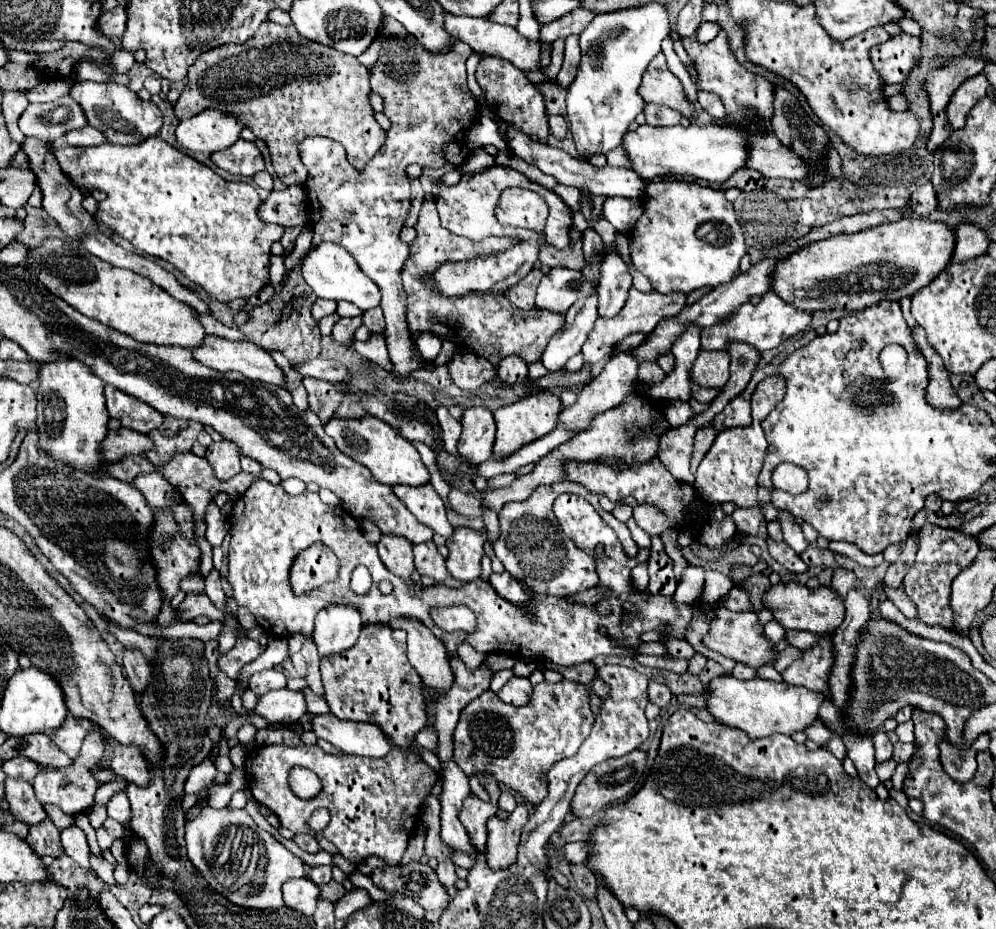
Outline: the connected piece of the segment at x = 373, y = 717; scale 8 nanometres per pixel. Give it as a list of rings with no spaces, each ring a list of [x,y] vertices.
[[[364,624],[358,644],[342,654],[324,658],[320,672],[326,692],[324,698],[336,718],[378,724],[390,736],[392,746],[400,750],[408,750],[416,732],[426,726],[422,724],[426,708],[420,676],[406,658],[406,644],[392,638],[388,624]]]

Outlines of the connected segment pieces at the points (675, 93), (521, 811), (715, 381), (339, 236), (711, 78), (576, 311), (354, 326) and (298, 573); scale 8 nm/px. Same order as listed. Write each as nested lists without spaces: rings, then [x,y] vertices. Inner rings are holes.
[[[660,52],[642,74],[642,84],[638,86],[638,94],[644,98],[644,102],[662,104],[668,108],[674,108],[684,118],[690,120],[690,124],[718,124],[706,110],[696,108],[686,92],[682,82],[668,70],[666,58]]]
[[[518,804],[510,814],[508,822],[500,822],[496,816],[488,822],[488,842],[486,842],[486,862],[494,870],[508,868],[516,860],[520,832],[528,820],[528,810]]]
[[[700,350],[690,378],[702,388],[722,388],[730,378],[729,363],[728,352]]]
[[[384,16],[378,36],[370,44],[370,48],[362,52],[362,56],[358,56],[358,60],[366,64],[366,68],[370,68],[372,92],[384,98],[384,114],[392,122],[390,130],[386,132],[386,144],[360,173],[348,164],[344,148],[338,142],[332,142],[328,138],[306,138],[300,144],[300,158],[308,168],[308,180],[304,186],[310,202],[310,226],[314,230],[312,242],[318,244],[322,240],[330,240],[340,244],[350,252],[350,256],[354,256],[358,268],[370,280],[374,280],[374,284],[378,284],[382,292],[380,306],[386,318],[386,346],[398,378],[406,378],[412,370],[424,367],[424,358],[414,348],[406,326],[406,292],[400,280],[402,264],[408,258],[408,244],[400,240],[400,228],[404,226],[406,214],[410,210],[410,182],[406,178],[406,166],[418,164],[422,168],[442,168],[446,164],[446,156],[442,150],[444,142],[456,140],[462,144],[466,130],[472,126],[472,120],[476,120],[478,104],[466,84],[464,66],[470,54],[474,52],[466,44],[454,42],[442,56],[430,56],[430,52],[426,52],[426,48],[422,48],[422,44],[418,44],[418,40],[414,40],[414,36],[410,36],[402,24],[398,24],[390,16]]]
[[[720,30],[720,34],[708,42],[708,44],[700,44],[696,38],[686,38],[682,40],[688,56],[694,60],[698,76],[700,76],[700,88],[714,92],[720,96],[728,116],[742,116],[742,108],[754,108],[754,112],[758,112],[758,116],[762,116],[762,120],[770,122],[772,120],[772,112],[774,112],[774,86],[770,82],[766,82],[764,78],[750,74],[748,70],[744,70],[738,60],[734,58],[734,54],[728,48],[728,38],[726,34]]]
[[[594,292],[594,296],[576,300],[570,312],[566,312],[564,316],[566,324],[562,332],[558,332],[558,336],[552,336],[540,358],[550,372],[560,370],[572,356],[580,352],[586,336],[590,334],[590,328],[594,328],[594,320],[598,318],[598,294]]]
[[[354,316],[354,318],[340,318],[334,324],[332,330],[332,338],[340,344],[350,344],[354,340],[354,332],[362,326],[362,316]]]
[[[310,544],[310,548],[298,552],[290,566],[290,588],[294,592],[310,592],[310,588],[322,588],[336,578],[338,558],[324,544]]]

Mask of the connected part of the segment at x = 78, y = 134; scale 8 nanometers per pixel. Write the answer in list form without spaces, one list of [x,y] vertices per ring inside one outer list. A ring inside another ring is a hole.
[[[84,126],[78,130],[66,132],[66,142],[70,146],[98,146],[98,144],[104,144],[106,138],[102,136],[100,130],[92,128],[92,126]]]

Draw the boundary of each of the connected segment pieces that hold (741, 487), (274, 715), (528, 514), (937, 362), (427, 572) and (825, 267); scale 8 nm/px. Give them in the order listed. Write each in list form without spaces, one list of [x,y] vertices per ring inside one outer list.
[[[754,420],[746,428],[730,428],[716,436],[712,448],[698,466],[694,488],[708,504],[732,502],[738,508],[760,508],[766,522],[778,518],[778,508],[774,504],[758,504],[758,474],[766,458],[766,438],[760,428],[760,420]]]
[[[272,690],[258,698],[258,704],[252,710],[268,722],[296,722],[306,714],[306,700],[302,692],[292,690]]]
[[[566,480],[566,482],[560,482],[560,484],[540,486],[526,502],[510,502],[500,510],[500,514],[498,514],[498,518],[500,518],[500,536],[492,544],[494,556],[504,564],[506,572],[510,572],[516,580],[524,582],[532,594],[572,596],[572,594],[578,594],[578,592],[584,592],[588,588],[598,586],[598,574],[594,572],[596,558],[582,552],[584,554],[584,568],[580,568],[578,548],[560,530],[560,524],[558,524],[558,520],[552,512],[552,504],[554,504],[556,496],[560,496],[562,492],[580,494],[582,498],[592,502],[596,512],[608,522],[608,526],[620,538],[626,554],[628,556],[638,554],[638,544],[632,540],[630,530],[626,528],[626,524],[618,522],[610,512],[602,510],[602,506],[598,504],[598,496],[594,496],[592,492],[586,492],[586,488],[582,488],[582,484],[570,484]]]
[[[922,326],[912,328],[912,340],[928,362],[928,378],[930,378],[930,384],[928,384],[928,390],[926,390],[928,402],[936,408],[958,408],[962,402],[956,396],[954,388],[950,386],[950,374],[946,372],[946,368],[942,364],[942,358],[926,342],[926,334],[924,334]]]
[[[432,540],[414,546],[414,566],[420,576],[430,576],[436,582],[442,582],[448,576],[444,558],[438,554]]]
[[[904,218],[858,234],[840,234],[806,244],[776,262],[770,286],[784,302],[804,312],[862,310],[882,298],[900,300],[930,284],[948,266],[952,248],[954,232],[948,224]]]

